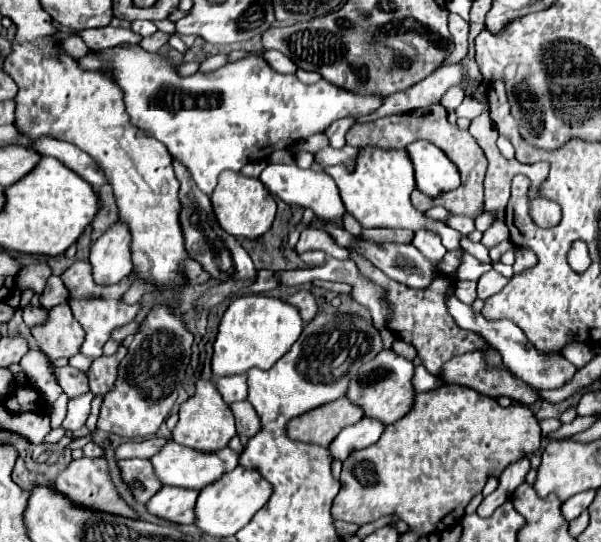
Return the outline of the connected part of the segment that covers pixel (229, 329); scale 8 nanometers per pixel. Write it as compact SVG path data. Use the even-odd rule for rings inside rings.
M266 295L236 297L218 325L212 355L212 375L214 377L240 375L252 367L270 369L300 337L302 329L304 323L298 315L298 309L284 303L282 299Z

